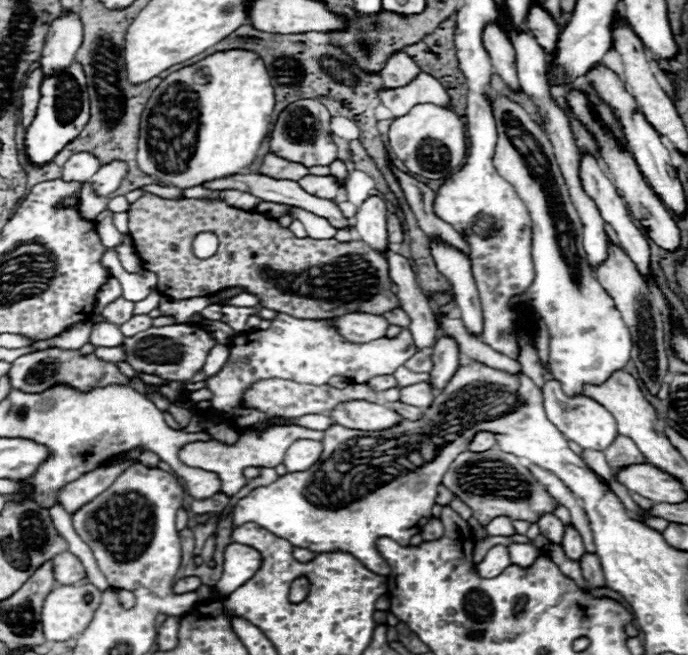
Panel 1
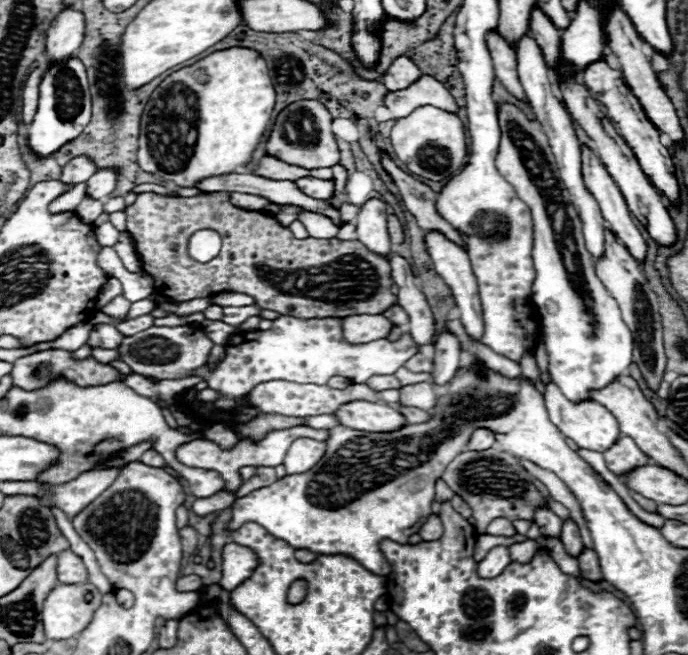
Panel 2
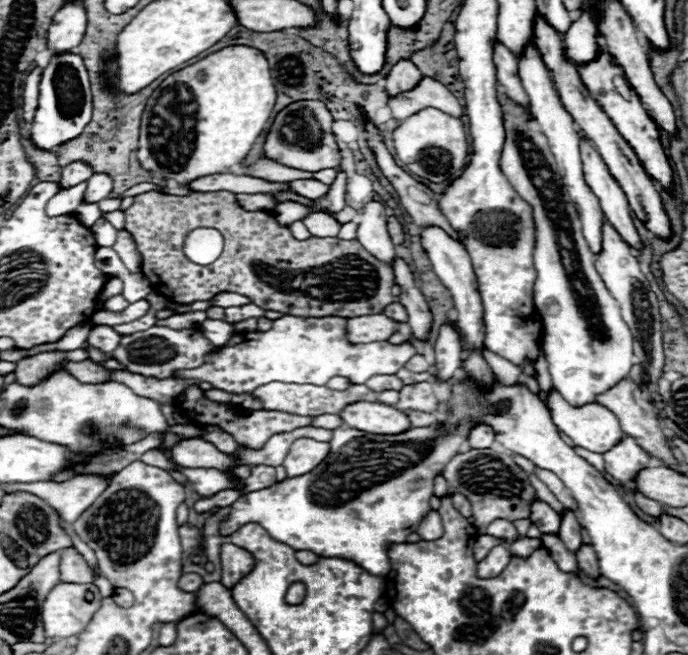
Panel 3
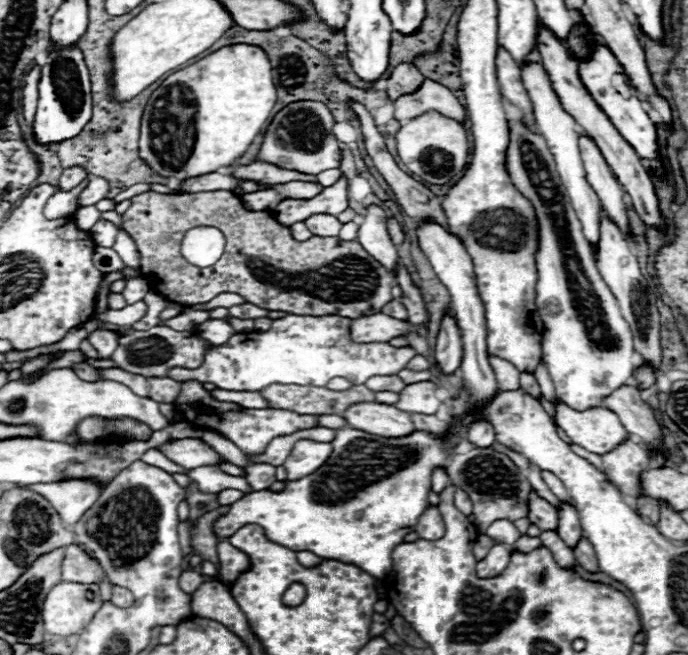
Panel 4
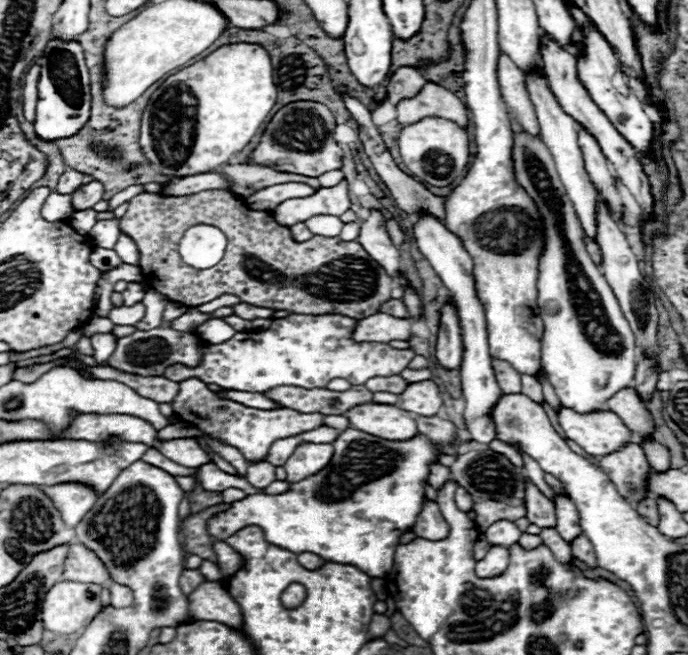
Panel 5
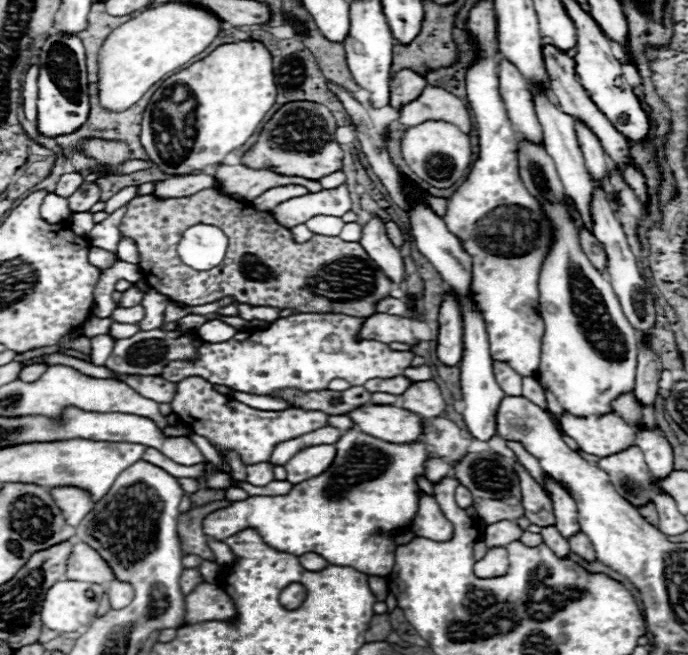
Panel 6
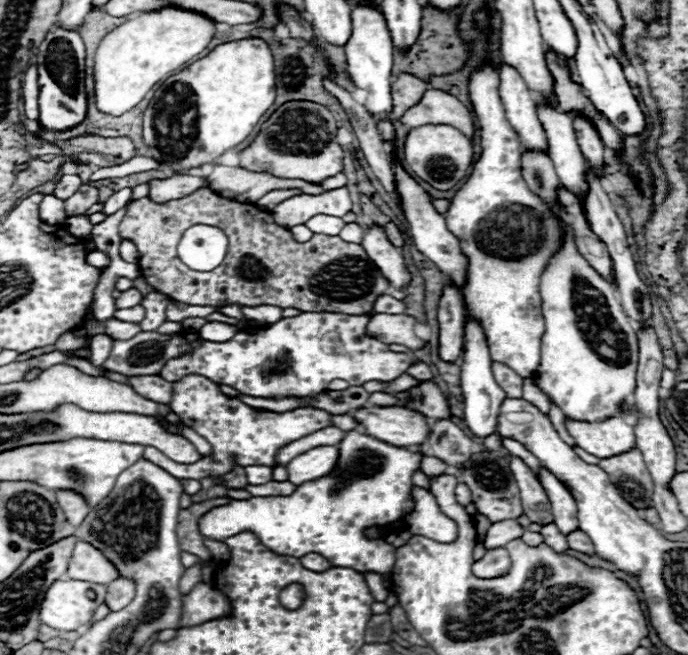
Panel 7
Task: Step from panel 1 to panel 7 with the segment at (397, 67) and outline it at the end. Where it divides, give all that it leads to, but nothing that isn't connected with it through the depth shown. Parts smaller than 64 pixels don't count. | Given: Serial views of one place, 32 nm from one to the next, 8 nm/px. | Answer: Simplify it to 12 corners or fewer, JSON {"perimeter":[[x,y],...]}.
{"perimeter":[[400,74],[392,82],[394,114],[418,104],[426,84],[416,76]]}

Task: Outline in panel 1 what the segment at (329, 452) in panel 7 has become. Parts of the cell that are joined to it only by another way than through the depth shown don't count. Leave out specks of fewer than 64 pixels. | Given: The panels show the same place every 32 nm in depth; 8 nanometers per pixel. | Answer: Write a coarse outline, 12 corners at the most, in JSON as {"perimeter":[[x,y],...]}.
{"perimeter":[[296,440],[284,466],[302,472],[320,460],[324,446],[316,440]]}

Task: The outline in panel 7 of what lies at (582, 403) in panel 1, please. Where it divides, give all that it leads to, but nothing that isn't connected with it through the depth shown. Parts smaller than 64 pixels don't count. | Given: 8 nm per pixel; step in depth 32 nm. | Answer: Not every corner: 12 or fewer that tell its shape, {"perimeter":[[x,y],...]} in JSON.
{"perimeter":[[622,416],[602,424],[566,420],[576,444],[596,458],[636,448]]}

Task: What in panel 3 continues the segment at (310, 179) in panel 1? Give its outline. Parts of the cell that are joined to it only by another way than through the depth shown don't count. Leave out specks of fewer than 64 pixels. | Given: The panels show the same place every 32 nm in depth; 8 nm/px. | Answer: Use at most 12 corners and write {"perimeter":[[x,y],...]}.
{"perimeter":[[318,180],[290,182],[290,188],[304,196],[324,196],[326,184]]}

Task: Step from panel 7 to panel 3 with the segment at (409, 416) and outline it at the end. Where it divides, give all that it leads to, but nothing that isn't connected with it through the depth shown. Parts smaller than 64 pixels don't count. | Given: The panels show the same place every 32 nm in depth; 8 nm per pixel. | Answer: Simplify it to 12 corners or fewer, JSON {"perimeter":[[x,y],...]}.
{"perimeter":[[350,404],[346,426],[368,434],[402,434],[408,414],[388,404]]}

